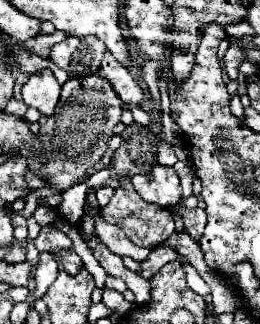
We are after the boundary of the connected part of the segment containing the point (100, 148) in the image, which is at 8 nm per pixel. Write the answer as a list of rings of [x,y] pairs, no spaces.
[[[94,73],[82,79],[70,79],[62,87],[56,113],[50,117],[42,115],[38,121],[40,131],[36,137],[43,146],[46,162],[36,159],[26,146],[20,149],[20,153],[28,165],[32,165],[32,171],[46,181],[48,187],[66,191],[68,187],[84,179],[90,167],[100,163],[114,135],[114,127],[116,123],[120,123],[120,113],[122,113],[122,101],[104,77]]]

